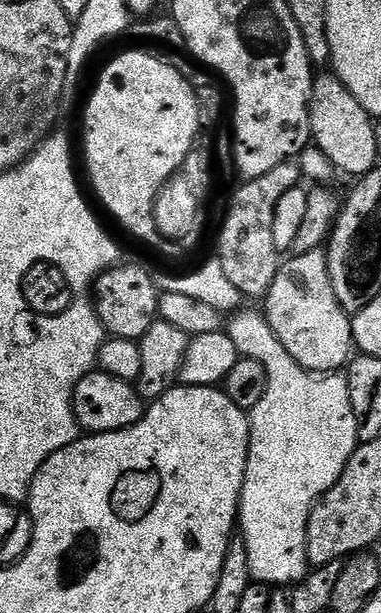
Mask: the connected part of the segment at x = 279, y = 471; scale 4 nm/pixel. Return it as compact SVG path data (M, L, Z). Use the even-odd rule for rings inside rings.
M239 309L231 317L235 317L231 322L229 319L228 333L241 357L260 360L260 364L264 364L264 372L268 372L268 392L264 392L264 400L260 400L260 404L248 414L250 451L246 457L242 500L238 504L240 537L248 548L251 579L271 588L290 588L306 577L310 566L306 537L312 508L334 487L336 480L340 480L340 472L344 472L352 452L360 445L356 416L352 412L352 396L348 392L345 373L320 375L305 370L288 356L288 348L276 340L276 332L272 332L267 324L265 313L261 309L246 309Z

